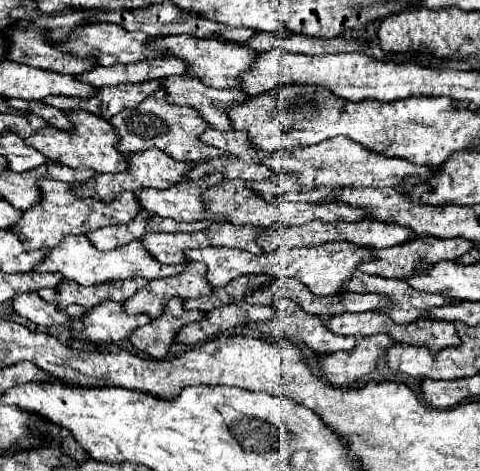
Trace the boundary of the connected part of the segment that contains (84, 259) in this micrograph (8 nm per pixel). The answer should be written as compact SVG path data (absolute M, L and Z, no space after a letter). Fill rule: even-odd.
M66 236L62 244L58 244L54 250L50 250L50 256L42 260L36 272L60 272L66 280L74 280L82 286L94 286L94 284L104 284L112 280L126 280L126 278L136 278L142 276L146 280L156 280L156 278L168 278L176 276L186 270L186 264L160 264L144 246L140 240L134 240L132 244L126 244L122 248L110 250L110 252L100 252L92 246L86 236Z

